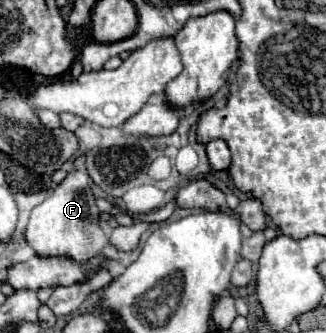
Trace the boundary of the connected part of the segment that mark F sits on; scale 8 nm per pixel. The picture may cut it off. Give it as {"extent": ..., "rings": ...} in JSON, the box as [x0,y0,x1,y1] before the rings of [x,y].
{"extent":[26,158,108,262],"rings":[[[84,158],[76,160],[76,172],[56,186],[56,190],[30,214],[26,228],[26,242],[40,258],[74,258],[76,262],[88,262],[102,254],[108,238],[100,226],[100,210],[90,190],[90,178],[86,174]]]}

